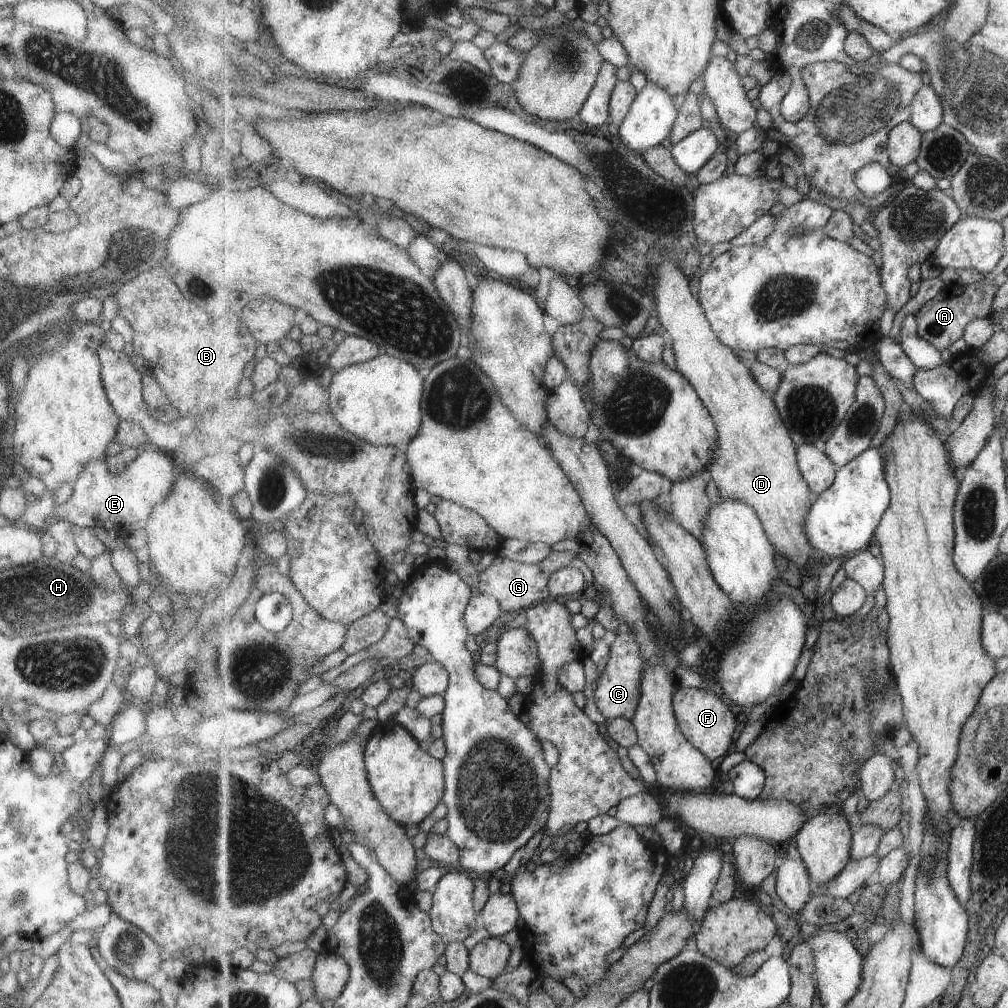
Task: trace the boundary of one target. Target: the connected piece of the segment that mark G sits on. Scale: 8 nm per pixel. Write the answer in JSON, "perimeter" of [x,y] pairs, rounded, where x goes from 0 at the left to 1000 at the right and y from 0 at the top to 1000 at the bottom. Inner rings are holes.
{"perimeter":[[[549,547],[541,556],[522,561],[513,557],[491,552],[489,558],[476,568],[473,579],[476,588],[491,592],[501,607],[519,605],[519,603],[530,602],[534,598],[546,595],[547,587],[544,580],[545,574],[554,565],[566,560],[572,550],[564,547]]]}

